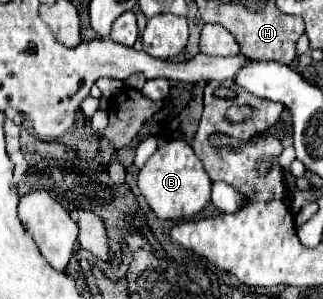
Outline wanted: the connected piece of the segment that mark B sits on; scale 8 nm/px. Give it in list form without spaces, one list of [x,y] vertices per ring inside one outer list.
[[[175,139],[157,149],[155,155],[139,169],[139,189],[159,219],[191,219],[209,201],[211,179],[205,173],[199,157],[193,153],[191,145]]]

